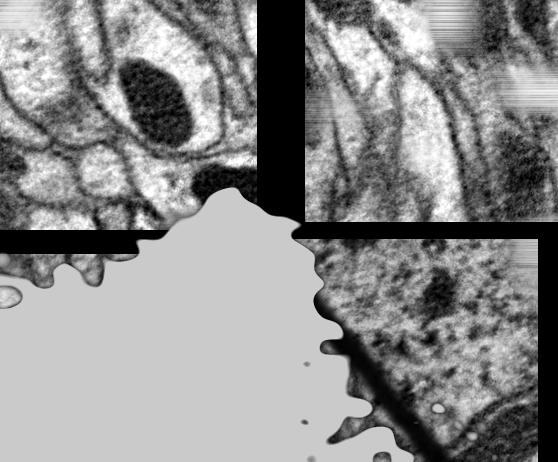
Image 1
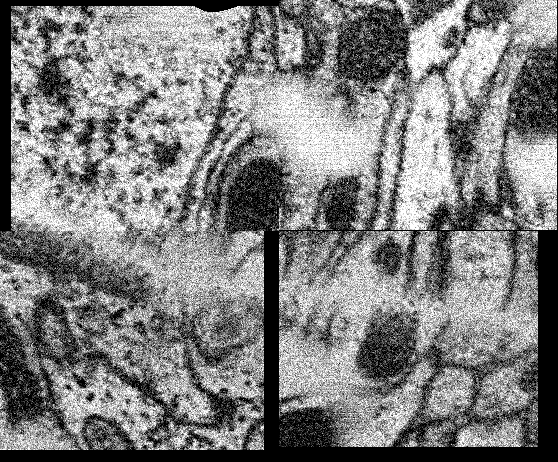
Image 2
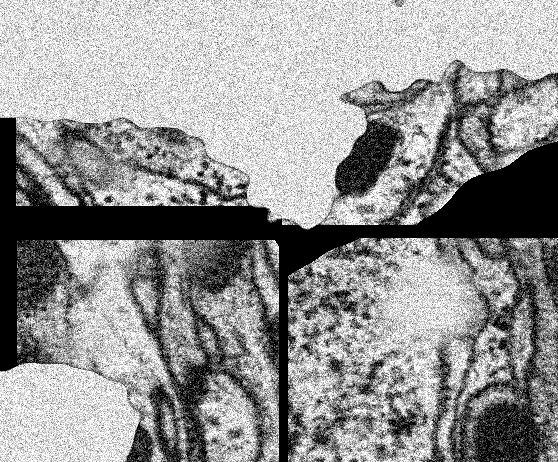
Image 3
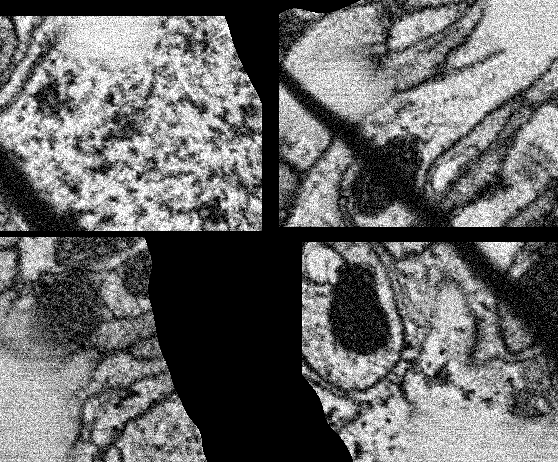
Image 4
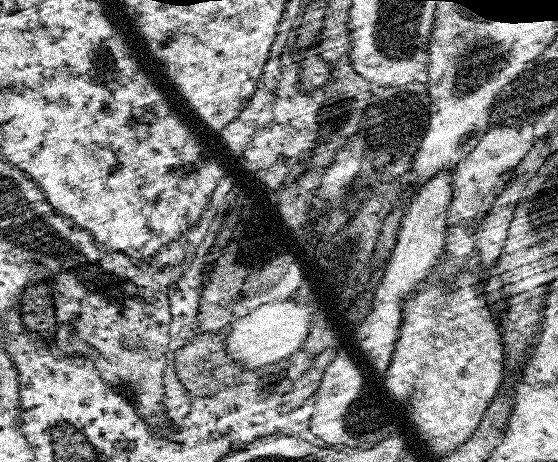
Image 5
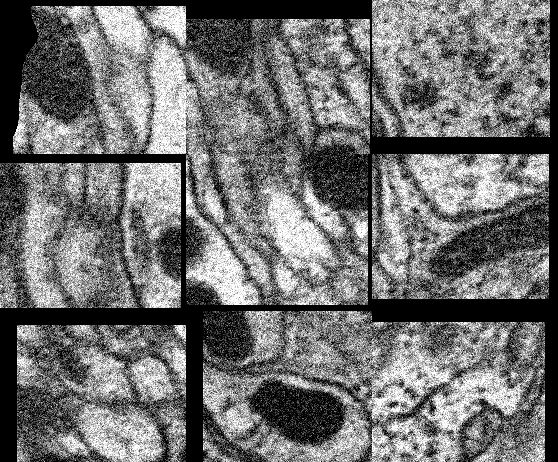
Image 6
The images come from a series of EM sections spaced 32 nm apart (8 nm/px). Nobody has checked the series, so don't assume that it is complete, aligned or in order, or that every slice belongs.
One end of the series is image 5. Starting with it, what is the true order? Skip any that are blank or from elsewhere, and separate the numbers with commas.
5, 1, 2, 3, 6, 4

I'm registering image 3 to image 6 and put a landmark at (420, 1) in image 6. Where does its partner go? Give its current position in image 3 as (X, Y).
(379, 331)

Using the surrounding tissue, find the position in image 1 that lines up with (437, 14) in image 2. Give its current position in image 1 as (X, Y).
(396, 1)

